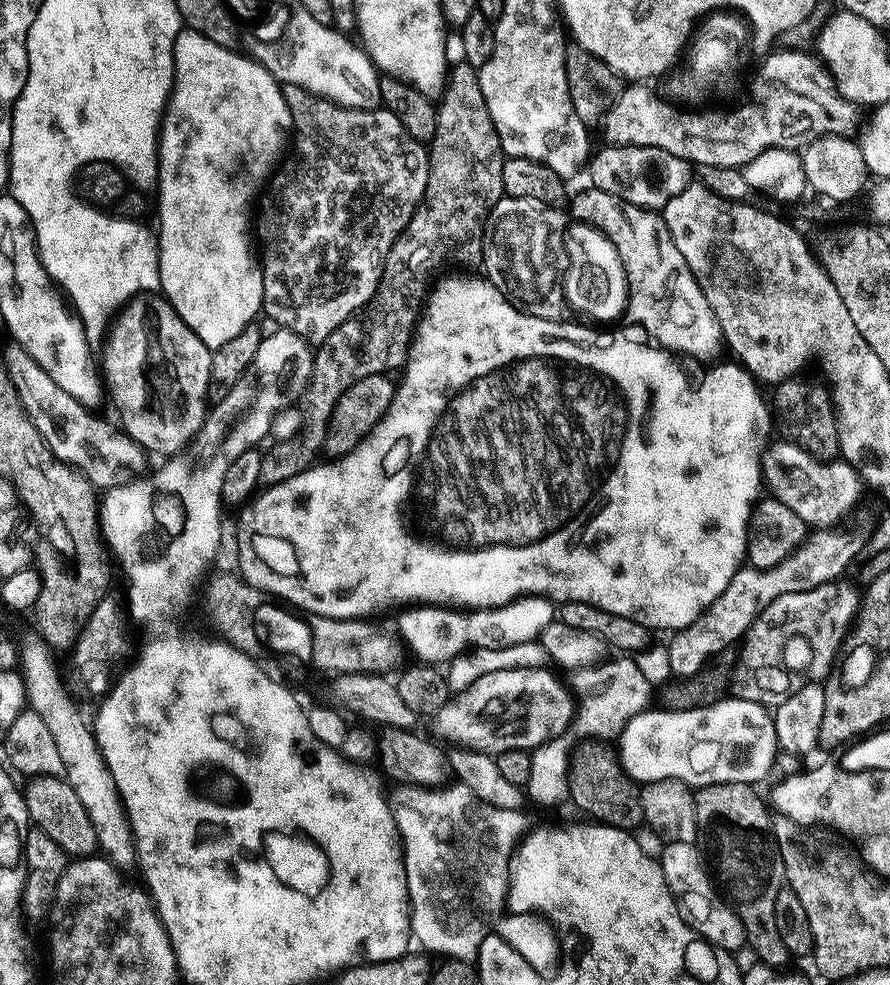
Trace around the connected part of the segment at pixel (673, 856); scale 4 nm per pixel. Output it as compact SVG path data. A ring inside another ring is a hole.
M693 842L665 843L663 847L664 853L659 853L658 856L660 869L663 870L668 888L675 896L676 903L680 905L683 915L687 917L692 927L695 928L697 937L708 941L713 948L721 948L733 954L739 953L739 948L743 949L746 944L746 930L742 926L742 918L738 918L738 914L733 910L732 905L718 891L699 847Z

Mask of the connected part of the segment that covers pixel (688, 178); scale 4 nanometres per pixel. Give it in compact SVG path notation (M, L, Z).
M642 145L604 146L597 156L595 153L591 157L591 168L591 187L606 190L634 206L649 210L663 210L672 198L682 194L682 190L686 190L694 180L691 163L666 150Z

